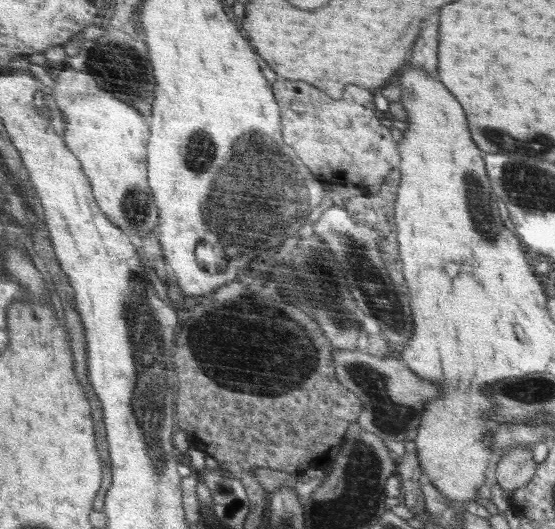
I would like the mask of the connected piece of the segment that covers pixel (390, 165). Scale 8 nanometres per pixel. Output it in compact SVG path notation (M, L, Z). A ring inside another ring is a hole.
M277 79L273 83L273 91L277 91L277 103L280 103L281 135L282 140L292 147L300 160L309 168L313 177L320 181L333 181L333 183L358 184L364 188L371 185L380 186L392 170L400 165L399 143L393 139L393 131L381 123L381 119L388 114L377 110L375 91L369 92L367 88L345 86L341 99L333 99L327 92L321 91L313 84L305 81Z

